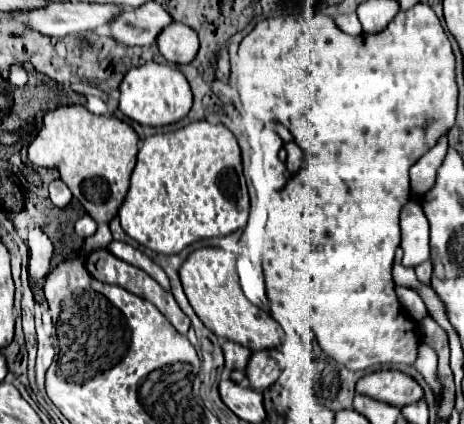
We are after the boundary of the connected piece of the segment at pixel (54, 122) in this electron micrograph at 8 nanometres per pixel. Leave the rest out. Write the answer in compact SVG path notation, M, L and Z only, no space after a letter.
M85 106L45 110L41 128L29 144L29 160L41 168L57 168L71 194L103 228L117 216L129 190L139 150L137 132L115 116L95 116Z

